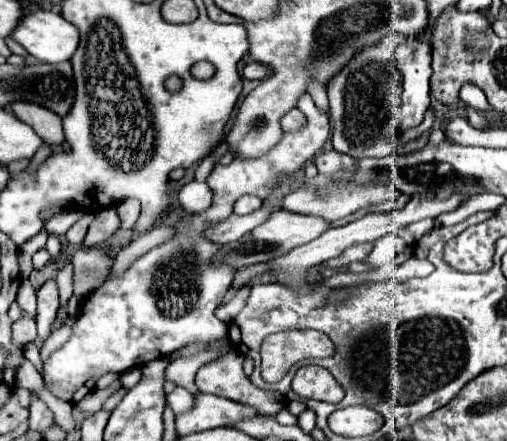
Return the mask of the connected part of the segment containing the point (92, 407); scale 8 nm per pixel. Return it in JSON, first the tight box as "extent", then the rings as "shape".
{"extent":[76,380,122,414],"shape":[[[116,380],[110,388],[104,388],[104,390],[94,390],[92,394],[88,394],[88,398],[84,398],[80,404],[76,404],[76,408],[78,408],[80,412],[94,414],[94,412],[98,412],[98,410],[102,408],[102,404],[108,400],[110,392],[112,392],[112,390],[116,390],[116,388],[120,388],[120,386],[122,386],[122,384],[120,384],[120,380]]]}

